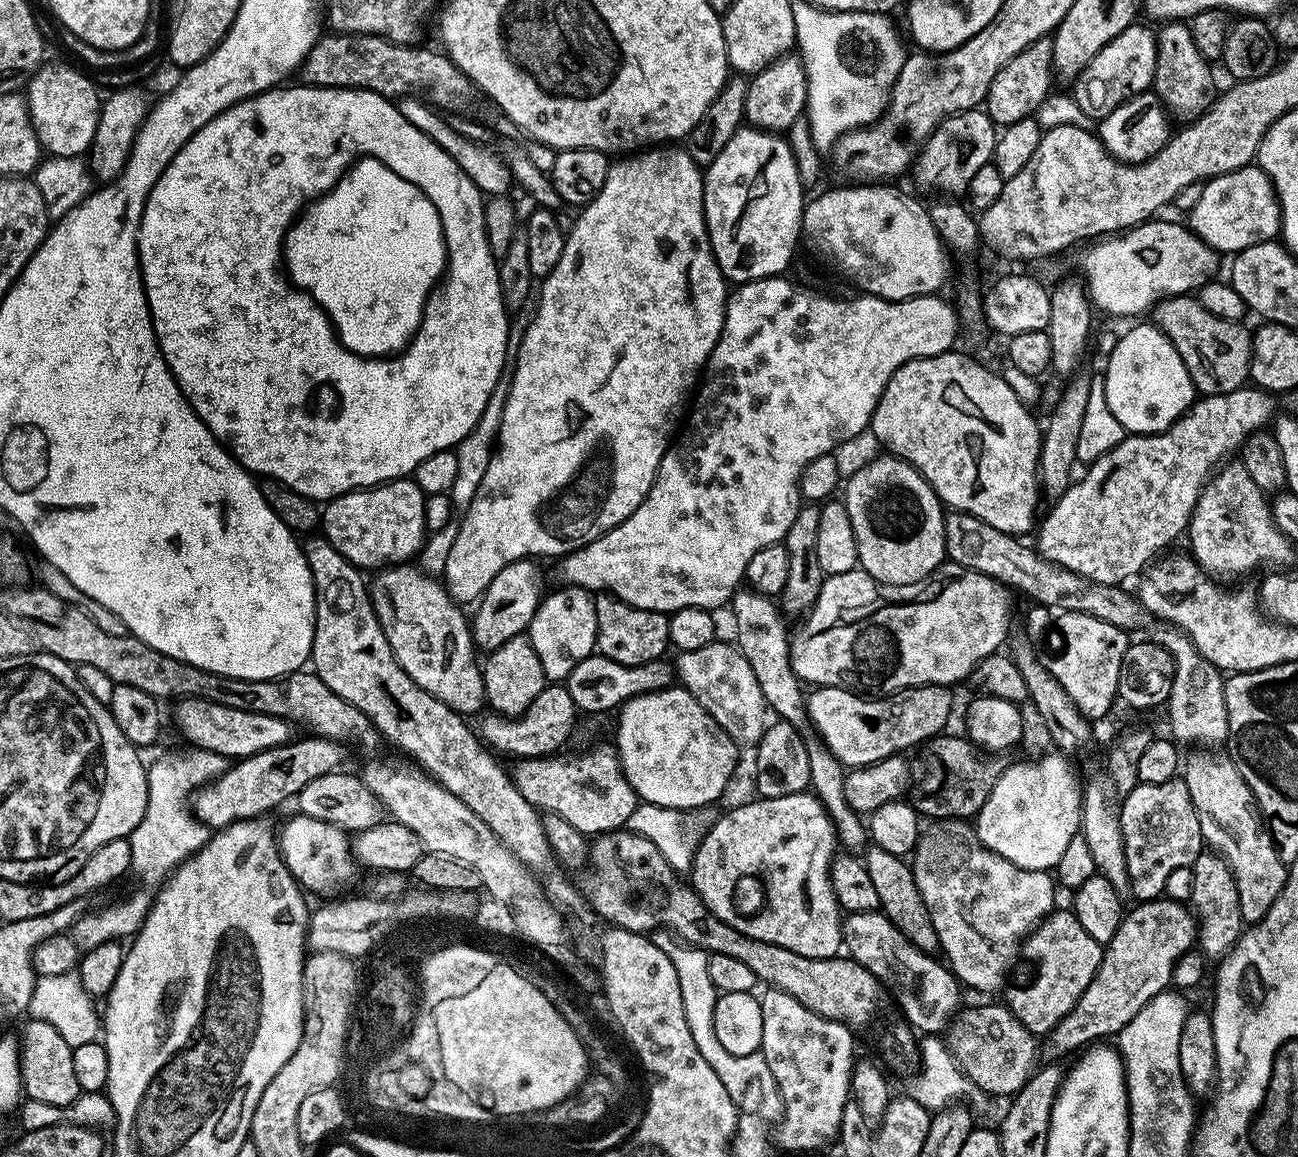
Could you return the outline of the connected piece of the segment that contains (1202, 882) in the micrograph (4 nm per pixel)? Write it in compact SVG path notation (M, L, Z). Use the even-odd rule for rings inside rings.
M1202 854L1191 866L1193 884L1190 908L1198 925L1198 948L1205 957L1222 958L1236 945L1245 927L1238 906L1238 892L1227 864L1214 854Z

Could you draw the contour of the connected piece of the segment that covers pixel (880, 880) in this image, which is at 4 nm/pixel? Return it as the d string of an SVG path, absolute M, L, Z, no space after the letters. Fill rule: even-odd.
M869 843L863 849L862 859L866 874L870 874L870 882L874 882L874 890L878 893L879 911L888 916L890 922L913 947L929 954L935 953L940 947L940 939L934 930L934 922L930 922L926 902L922 902L911 863L905 857L889 854L887 850L882 850L882 846L874 843Z

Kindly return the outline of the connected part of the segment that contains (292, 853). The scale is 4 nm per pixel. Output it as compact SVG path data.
M295 814L278 828L278 847L284 865L300 885L301 889L312 892L328 892L348 884L358 871L352 855L349 833L330 822Z

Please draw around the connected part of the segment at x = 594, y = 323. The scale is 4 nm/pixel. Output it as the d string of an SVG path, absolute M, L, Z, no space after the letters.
M653 146L617 160L620 160L617 164L616 161L609 163L608 177L600 193L590 203L583 205L581 212L584 213L575 217L573 229L564 241L562 258L558 258L558 266L554 266L549 276L543 277L541 284L544 285L541 288L539 285L540 305L516 352L516 369L508 384L508 397L490 466L486 466L482 486L478 486L474 498L463 509L461 516L464 517L461 520L459 517L454 546L450 548L450 558L446 558L442 573L444 587L461 606L475 605L492 579L507 564L540 556L563 558L569 552L585 548L599 536L605 536L627 516L634 514L634 510L648 497L649 490L656 483L656 474L660 471L660 463L670 444L668 431L675 426L680 415L685 415L684 403L688 400L688 391L697 387L720 332L724 329L724 305L728 303L730 288L708 241L708 227L704 221L704 172L700 165L680 146Z

